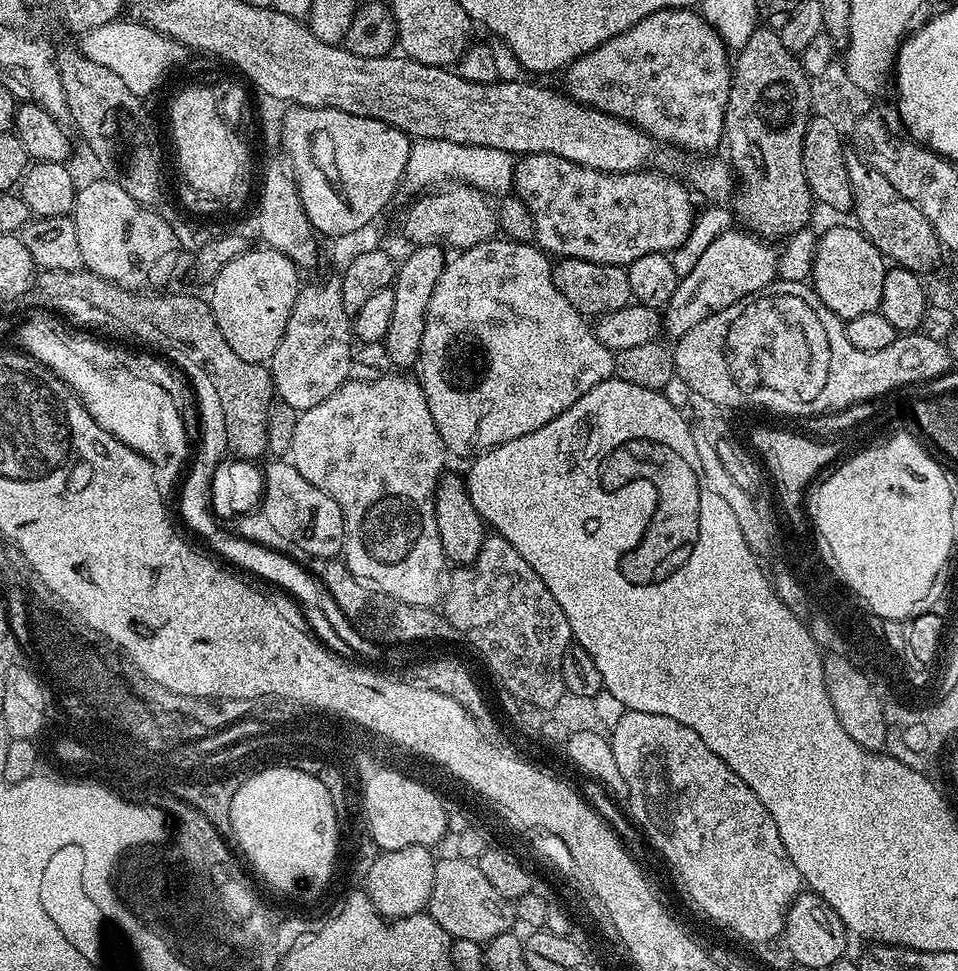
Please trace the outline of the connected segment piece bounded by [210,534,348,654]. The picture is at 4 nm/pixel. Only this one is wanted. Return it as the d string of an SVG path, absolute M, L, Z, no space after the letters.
M217 534L211 537L210 544L212 544L213 548L211 551L215 553L217 557L225 556L225 558L229 560L229 562L227 561L229 565L236 564L232 566L243 570L245 573L251 574L257 581L267 582L266 580L269 580L269 582L272 583L269 585L287 592L292 600L302 609L305 619L308 620L310 628L316 634L320 643L328 647L333 654L342 654L347 651L348 647L342 642L342 639L338 638L338 634L336 634L333 627L330 626L324 612L320 611L320 604L316 604L316 588L312 588L312 579L308 580L312 572L304 576L308 568L305 567L303 563L300 563L298 560L293 560L292 557L282 552L276 552L272 548L267 548L266 545L245 540L239 534L232 534L232 536Z

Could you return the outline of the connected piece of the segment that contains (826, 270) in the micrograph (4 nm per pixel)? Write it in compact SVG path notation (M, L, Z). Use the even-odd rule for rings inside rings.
M851 227L828 228L824 233L822 231L819 233L810 277L811 287L816 289L818 298L822 298L825 306L845 322L858 318L858 314L866 314L879 309L882 302L882 278L886 271L885 256L864 237L859 227Z

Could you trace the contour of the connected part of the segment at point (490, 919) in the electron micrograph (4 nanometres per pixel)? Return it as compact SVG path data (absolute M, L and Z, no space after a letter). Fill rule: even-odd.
M468 858L439 859L435 882L428 899L428 915L434 918L448 936L455 940L469 939L486 944L499 934L509 932L515 925L515 907L487 881L480 866Z

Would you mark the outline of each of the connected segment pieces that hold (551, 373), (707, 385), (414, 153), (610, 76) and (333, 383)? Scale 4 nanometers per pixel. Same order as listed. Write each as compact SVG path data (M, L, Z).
M493 238L475 244L473 248L466 248L455 253L456 256L445 263L442 278L438 278L438 286L434 286L434 294L430 294L430 306L426 310L426 330L422 334L422 350L418 361L418 379L424 387L426 402L430 406L430 414L434 418L434 426L438 426L438 434L442 438L445 449L456 456L475 458L490 448L497 448L502 442L510 442L514 438L522 438L522 434L530 434L546 422L558 418L582 394L594 390L604 380L611 380L614 376L614 354L602 342L598 342L593 325L586 317L558 291L552 277L553 261L535 243L520 243L507 238Z
M734 302L734 306L726 306L726 310L718 310L718 314L710 314L710 318L702 318L702 322L698 322L698 326L694 326L690 330L686 330L686 334L682 334L675 341L674 355L676 357L676 375L681 376L682 379L687 382L691 388L691 391L695 393L697 397L702 400L709 400L711 403L719 405L724 410L738 410L738 402L742 402L740 394L734 392L732 388L732 382L728 378L728 372L726 372L726 366L722 362L722 354L720 354L720 348L724 350L722 346L722 340L726 340L724 332L728 330L730 332L730 322L734 322L734 318L738 316L742 308L742 302Z
M416 138L412 140L410 158L406 158L402 184L405 189L408 187L412 194L421 193L445 182L463 182L485 194L508 194L513 191L515 175L513 153L494 150L490 146L470 146L438 138Z
M667 8L666 10L658 10L646 18L642 18L637 24L630 26L628 30L622 30L622 34L618 34L614 38L602 42L602 46L598 46L586 54L582 54L577 60L572 61L567 68L563 69L562 77L564 76L564 85L562 85L562 88L567 95L577 100L578 103L584 104L588 108L597 108L606 114L617 116L626 122L630 122L635 128L641 128L647 136L651 136L653 140L659 142L661 145L673 144L676 148L685 148L688 152L696 152L692 154L712 154L717 151L716 147L721 147L724 138L724 115L726 114L728 95L730 94L730 86L732 85L733 67L734 64L730 59L728 45L706 23L699 11L692 8Z
M339 279L305 283L295 299L286 334L268 363L279 401L302 413L330 398L351 377L353 347L354 324L342 303Z

